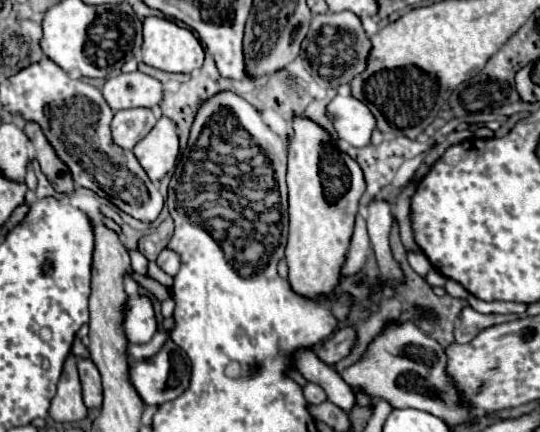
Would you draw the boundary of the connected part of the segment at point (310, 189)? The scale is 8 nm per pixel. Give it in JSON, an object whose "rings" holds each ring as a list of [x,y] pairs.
{"rings":[[[303,115],[295,117],[295,135],[289,141],[289,237],[285,261],[289,267],[291,289],[307,299],[329,297],[341,281],[341,269],[353,235],[353,223],[359,199],[365,191],[363,171],[351,159],[343,157],[335,141]]]}

